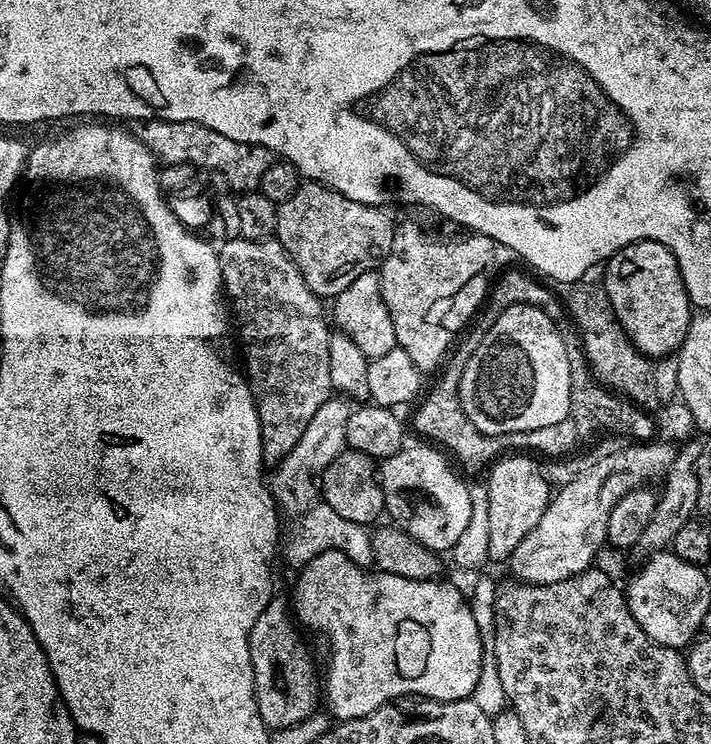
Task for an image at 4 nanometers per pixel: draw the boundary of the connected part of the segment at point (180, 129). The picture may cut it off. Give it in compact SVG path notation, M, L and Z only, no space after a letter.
M146 120L135 125L134 135L151 150L161 165L192 164L198 170L213 168L211 171L226 178L237 194L257 191L262 174L269 169L274 159L274 153L266 146L234 142L234 138L226 138L226 134L218 134L218 130L194 122Z

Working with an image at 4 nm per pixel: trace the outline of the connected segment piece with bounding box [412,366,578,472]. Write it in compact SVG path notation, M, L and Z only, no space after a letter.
M456 366L447 368L445 367L435 377L435 379L437 378L436 385L429 392L427 389L423 393L422 399L415 405L415 408L417 407L416 417L413 418L412 424L422 435L429 436L429 438L424 438L443 449L461 469L464 467L468 472L476 472L479 468L484 467L487 469L489 465L501 459L505 454L535 454L537 457L564 456L567 452L575 453L577 451L578 446L571 442L571 425L567 424L565 420L554 422L554 426L542 426L538 430L522 430L501 436L482 434L474 426L474 422L470 422L470 418L466 418L460 405L460 368Z

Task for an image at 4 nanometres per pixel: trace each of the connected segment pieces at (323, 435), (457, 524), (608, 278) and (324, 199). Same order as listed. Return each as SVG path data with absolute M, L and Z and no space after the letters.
M329 398L322 402L322 406L318 406L318 411L314 413L314 418L310 418L302 438L298 438L294 450L290 450L290 454L286 454L286 458L275 465L273 472L276 473L272 480L270 476L270 487L279 511L285 517L299 518L321 499L320 483L326 466L346 447L346 422L352 410L353 405L344 398Z
M427 443L424 444L416 444L413 448L405 446L390 458L379 461L380 485L384 491L384 506L387 515L389 517L392 515L396 519L393 521L398 527L403 532L409 532L418 542L422 542L422 546L433 548L436 552L444 554L452 549L454 542L458 542L462 530L466 530L466 522L470 522L469 485L463 484L456 477L457 469L449 463L443 451Z
M639 240L618 250L603 265L602 287L626 334L643 356L657 358L680 351L694 315L674 254L653 240Z
M315 182L301 183L300 188L286 202L277 204L278 226L275 239L290 254L298 266L306 286L315 296L334 298L358 274L379 269L386 254L390 254L390 242L394 242L394 220L383 207L354 202L341 192Z

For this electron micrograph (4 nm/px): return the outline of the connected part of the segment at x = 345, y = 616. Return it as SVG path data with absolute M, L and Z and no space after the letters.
M334 549L318 554L298 574L296 593L291 600L294 616L301 625L304 623L328 635L332 657L328 660L328 677L322 680L322 700L328 703L327 711L337 721L362 718L401 698L466 700L471 697L483 662L483 640L465 593L460 593L454 585L447 584L444 578L398 578L398 574L356 565L346 554Z

